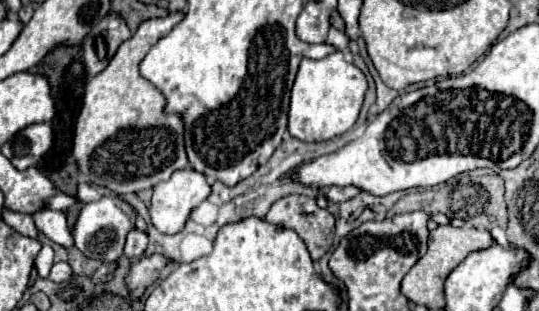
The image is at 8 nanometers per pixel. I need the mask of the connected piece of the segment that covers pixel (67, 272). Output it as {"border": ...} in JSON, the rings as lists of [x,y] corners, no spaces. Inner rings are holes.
{"border":[[[58,262],[50,270],[50,280],[52,282],[66,282],[72,278],[72,268],[68,262]]]}

